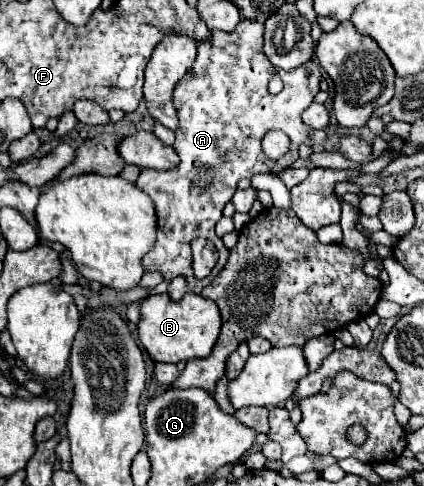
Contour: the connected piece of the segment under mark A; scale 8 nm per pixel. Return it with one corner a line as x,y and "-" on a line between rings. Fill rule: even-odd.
242,20
234,32
226,34
226,32
214,30
210,42
198,44
198,56
196,56
192,70
174,88
174,106
178,110
180,122
178,122
178,128
174,130
176,140
174,140
173,148
180,158
180,164
178,164
178,168
172,168
168,172
142,170
142,176
138,176
138,180
136,180
136,186
142,188
154,200
156,212
158,212
158,240
156,240
154,248
142,260
146,272
158,270
164,274
164,280
172,280
176,276
186,276
188,284
190,284
190,292
196,292
196,294
200,294
200,290
208,282
206,282
206,278
198,280
192,272
190,240
202,236
202,238
208,238
214,246
218,246
218,250
226,250
222,240
216,236
214,226
222,218
222,210
230,202
232,194
236,192
238,182
242,178
252,178
254,174
284,172
298,160
298,146
300,144
314,146
314,144
322,144
326,140
326,132
306,126
300,118
302,112
312,104
314,96
320,92
322,74
320,74
318,64
314,60
310,60
290,72
274,68
270,64
270,60
266,58
266,54
262,52
262,48
264,48
262,36
264,36
264,24
252,22
252,20
-
274,72
278,72
284,82
282,92
276,96
268,92
268,80
272,78
-
272,128
282,128
282,132
286,132
292,140
290,150
280,160
266,158
262,152
262,146
260,146
262,136

